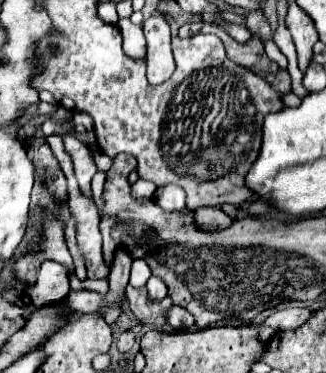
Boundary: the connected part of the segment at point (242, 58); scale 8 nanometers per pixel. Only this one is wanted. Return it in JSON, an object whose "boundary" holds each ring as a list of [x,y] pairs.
{"boundary":[[[223,34],[223,44],[227,50],[227,58],[237,62],[239,66],[245,66],[247,70],[261,70],[261,72],[279,72],[279,66],[267,58],[265,54],[265,46],[261,42],[259,36],[251,36],[249,42],[241,44],[237,40],[233,40],[231,36]]]}

